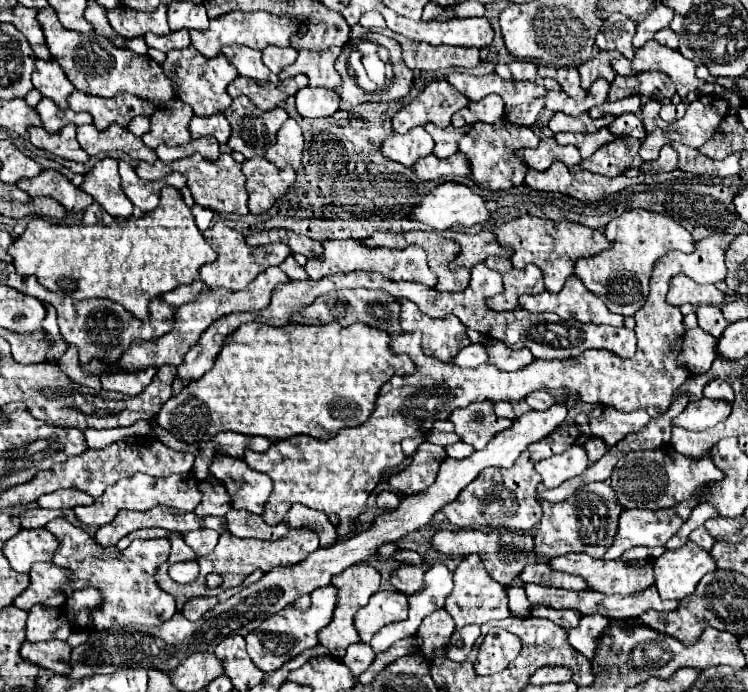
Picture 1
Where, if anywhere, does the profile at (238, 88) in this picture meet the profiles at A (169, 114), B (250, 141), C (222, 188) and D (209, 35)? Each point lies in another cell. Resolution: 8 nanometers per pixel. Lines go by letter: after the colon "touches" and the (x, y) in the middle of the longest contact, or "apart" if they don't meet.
A: apart
B: touches (254, 103)
C: apart
D: apart

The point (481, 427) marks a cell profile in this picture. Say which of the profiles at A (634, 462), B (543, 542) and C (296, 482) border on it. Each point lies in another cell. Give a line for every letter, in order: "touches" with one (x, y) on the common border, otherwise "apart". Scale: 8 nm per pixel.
A: apart
B: apart
C: touches (466, 405)

